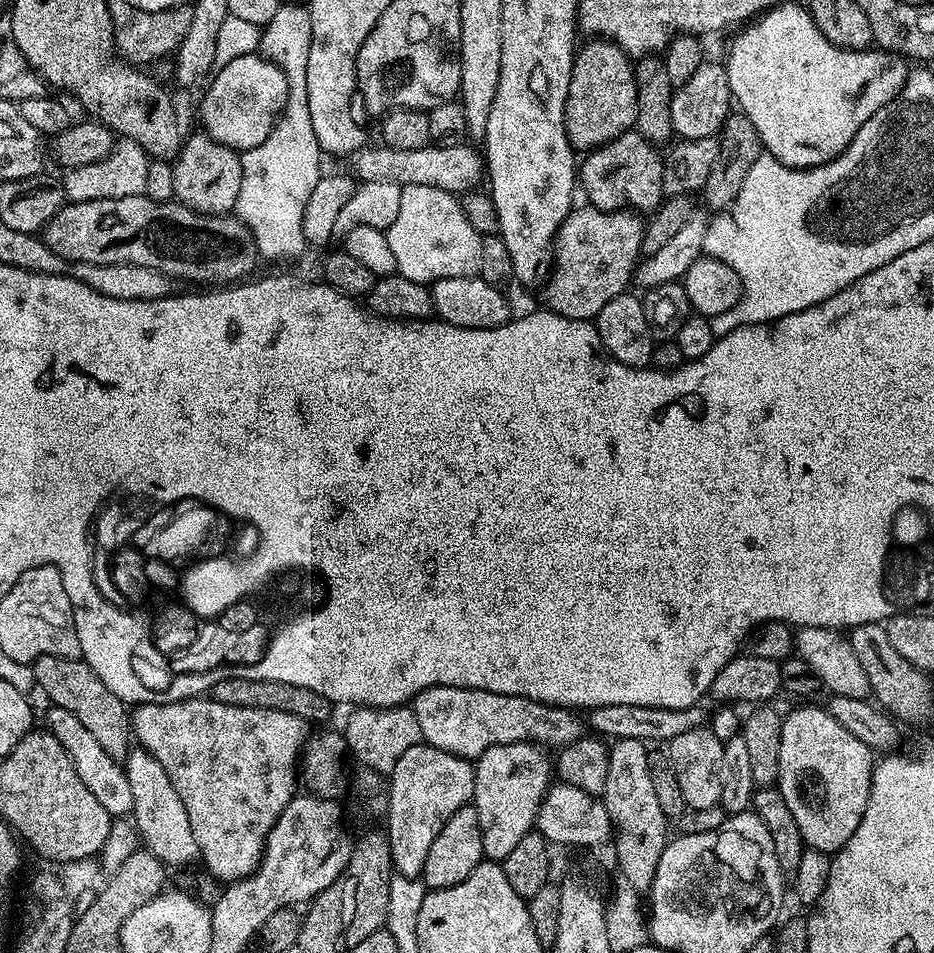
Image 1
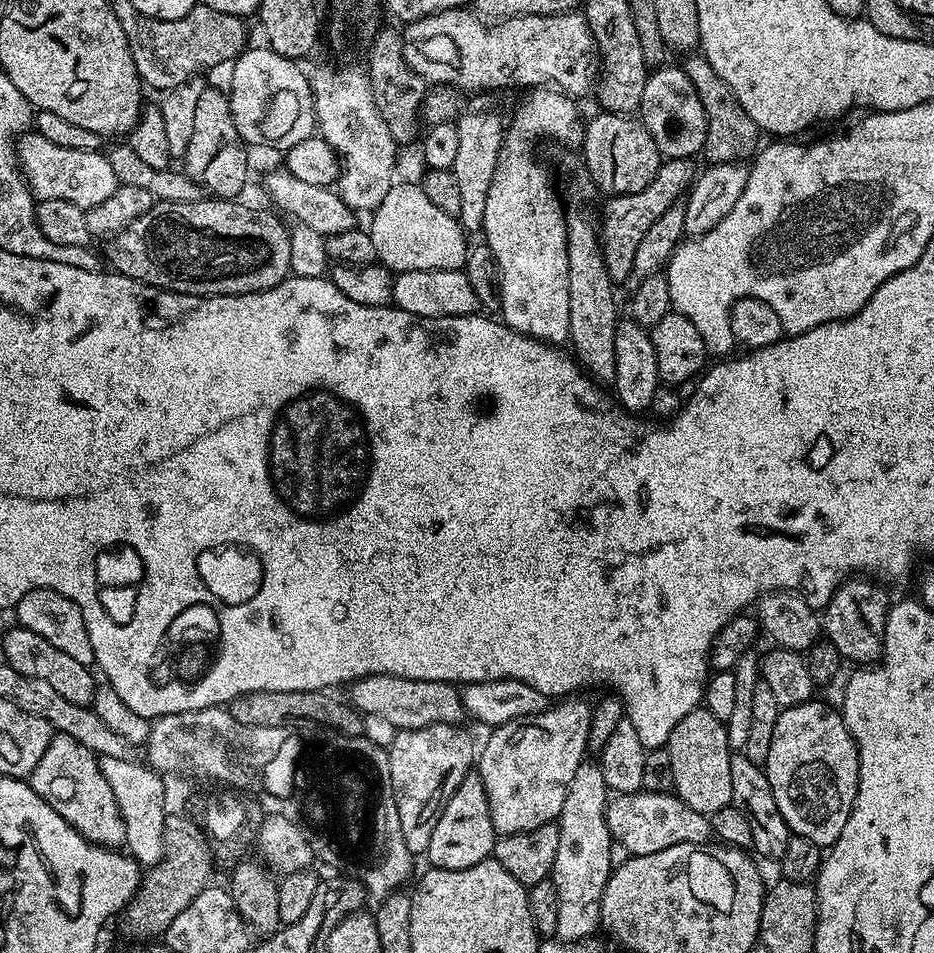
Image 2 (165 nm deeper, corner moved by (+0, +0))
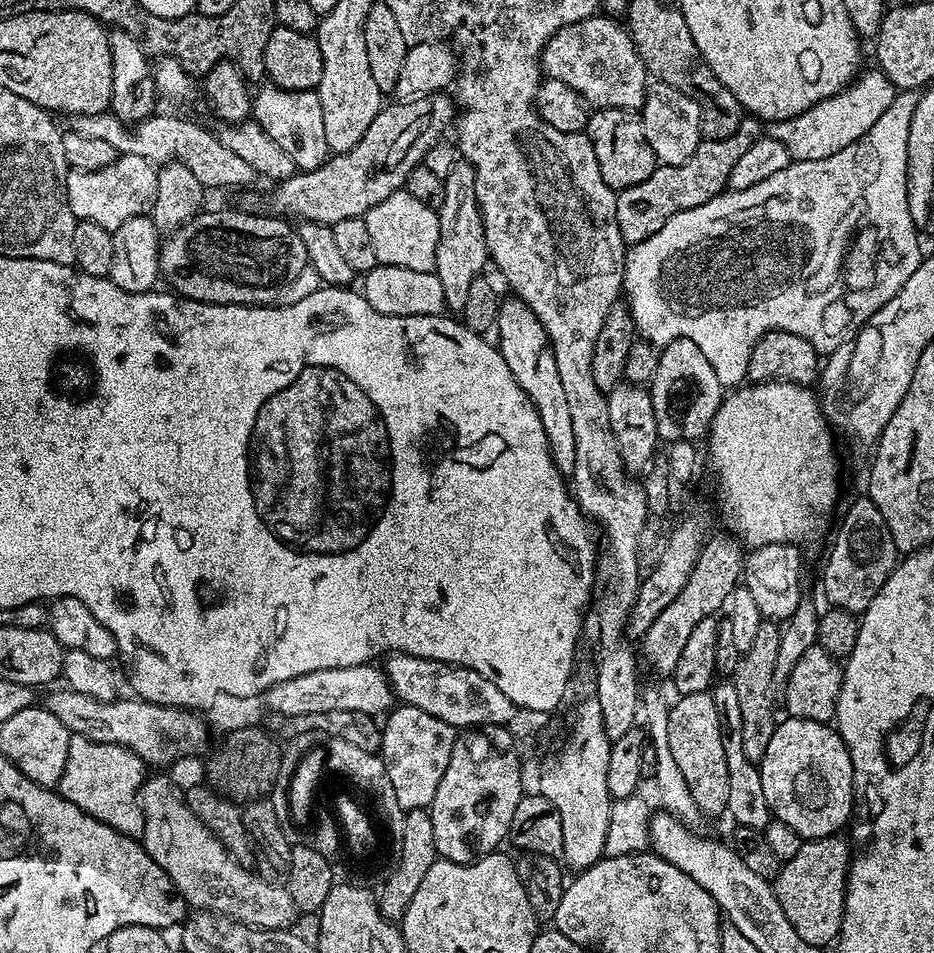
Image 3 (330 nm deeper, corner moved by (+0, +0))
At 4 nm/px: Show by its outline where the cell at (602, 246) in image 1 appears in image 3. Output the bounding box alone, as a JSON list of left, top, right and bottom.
[616,118,762,246]

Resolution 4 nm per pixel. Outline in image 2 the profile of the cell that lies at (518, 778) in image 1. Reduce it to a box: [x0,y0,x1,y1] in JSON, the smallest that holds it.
[478,696,592,837]

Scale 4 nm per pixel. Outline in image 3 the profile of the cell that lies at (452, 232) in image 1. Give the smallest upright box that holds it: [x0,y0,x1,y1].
[363,190,440,272]

